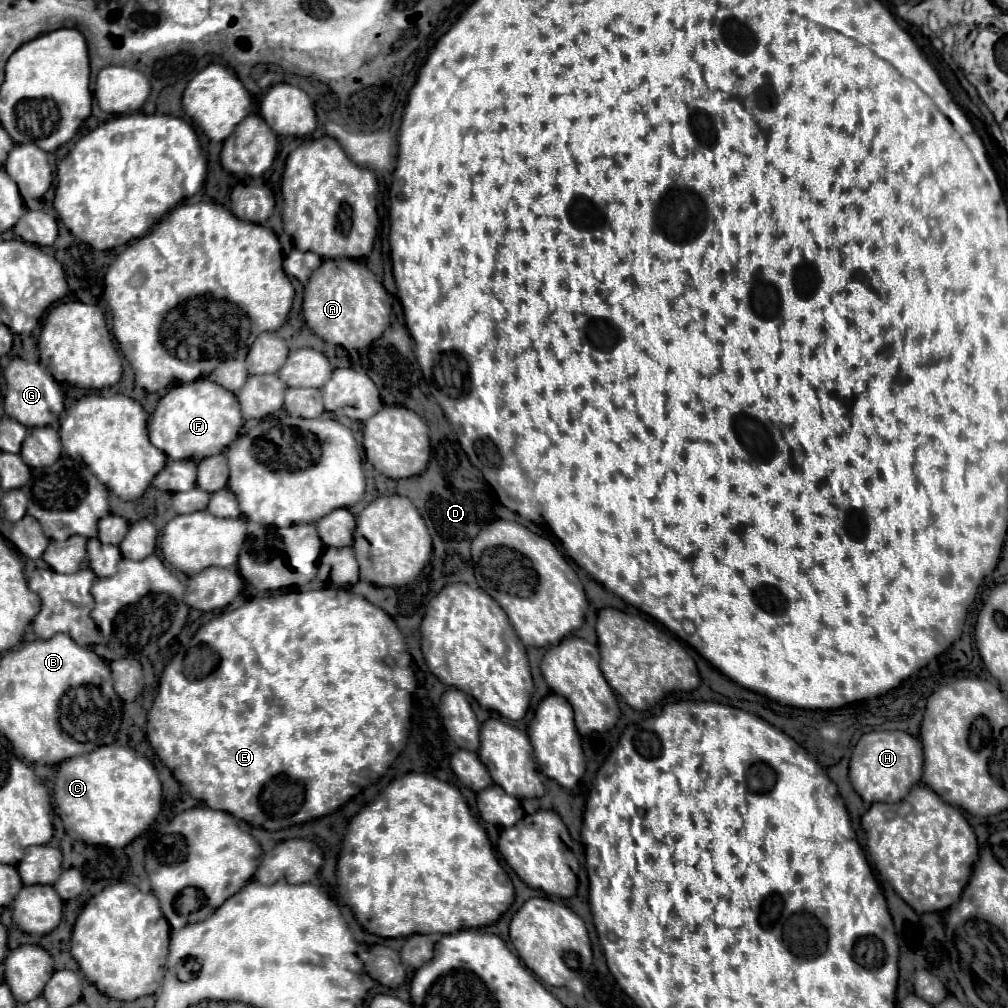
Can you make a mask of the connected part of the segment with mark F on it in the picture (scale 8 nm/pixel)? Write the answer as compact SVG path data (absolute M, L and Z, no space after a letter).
M204 376L194 382L178 384L160 398L154 414L150 416L150 440L170 460L202 460L204 456L216 456L224 452L224 448L239 435L246 421L242 416L238 394L220 388L220 384Z

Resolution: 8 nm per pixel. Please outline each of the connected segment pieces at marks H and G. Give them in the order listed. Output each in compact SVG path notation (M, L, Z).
M868 732L854 746L850 758L850 782L860 798L872 802L900 802L922 776L922 744L908 732Z
M14 358L4 370L4 378L6 378L6 393L3 397L3 404L7 416L18 420L20 424L28 428L50 426L58 422L58 416L64 410L62 390L60 390L60 384L40 364Z

